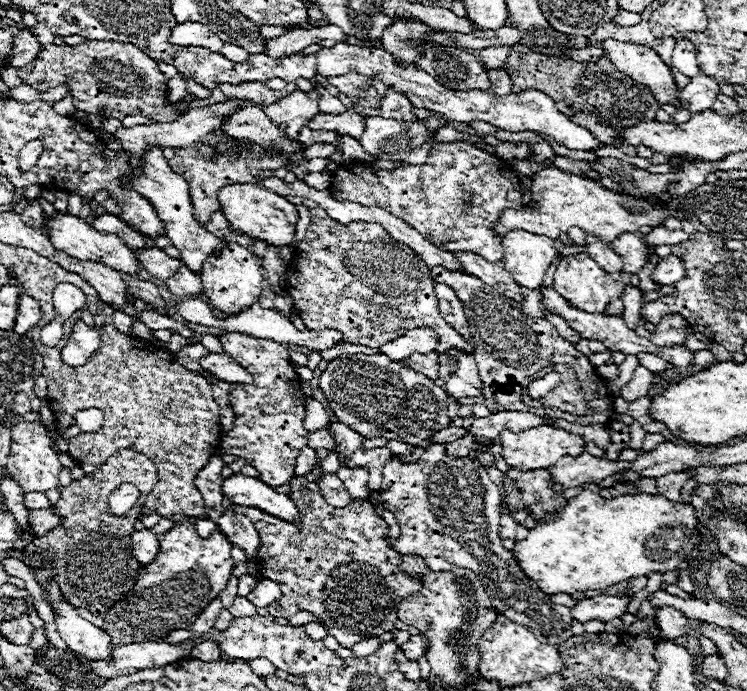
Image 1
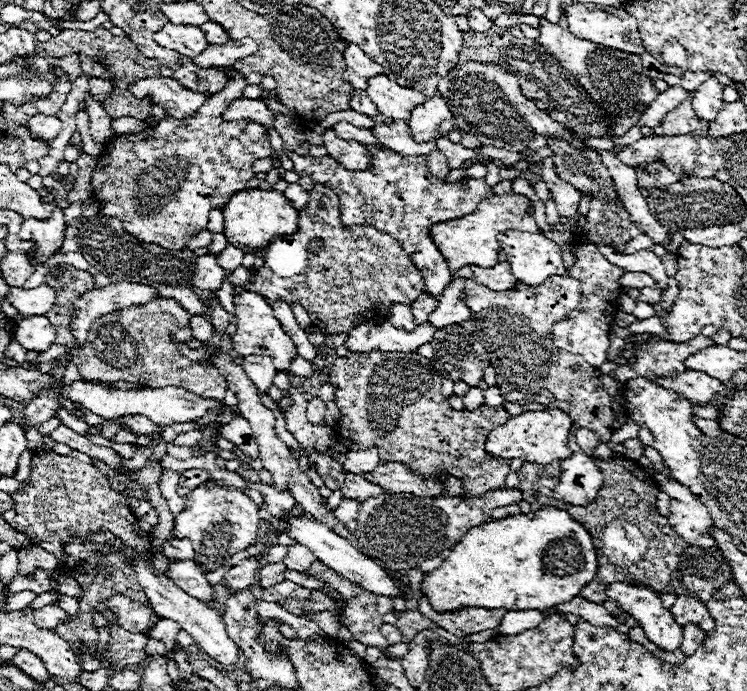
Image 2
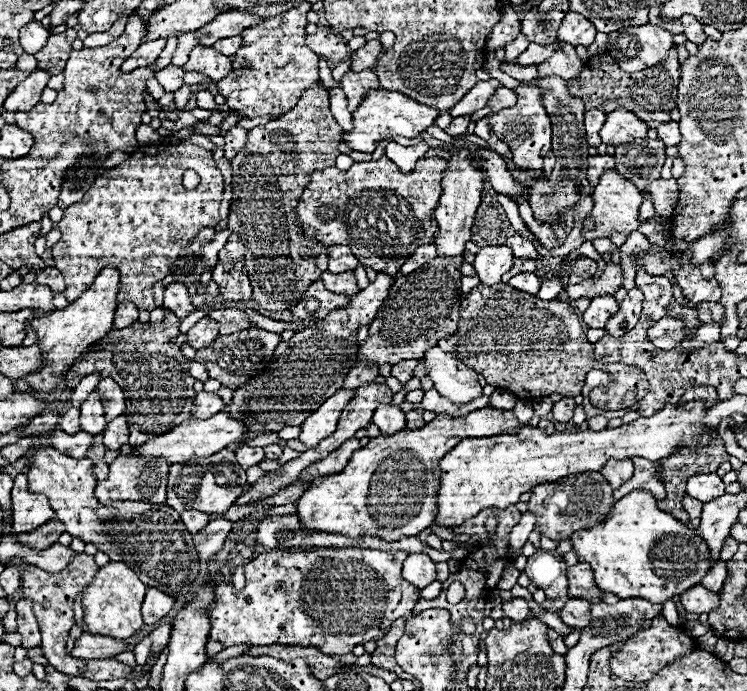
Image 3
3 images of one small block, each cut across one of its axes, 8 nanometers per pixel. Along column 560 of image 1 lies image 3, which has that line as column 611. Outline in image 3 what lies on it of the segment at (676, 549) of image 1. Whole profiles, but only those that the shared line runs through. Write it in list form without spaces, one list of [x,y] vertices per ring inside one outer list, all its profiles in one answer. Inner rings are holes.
[[[634,490],[624,498],[616,500],[612,510],[606,514],[606,520],[588,530],[574,532],[570,540],[578,560],[588,562],[592,566],[598,588],[604,592],[618,594],[620,598],[644,598],[662,604],[670,600],[674,594],[682,594],[684,590],[700,584],[704,574],[708,574],[710,570],[706,542],[694,530],[678,522],[674,516],[658,510],[656,498],[644,490]]]

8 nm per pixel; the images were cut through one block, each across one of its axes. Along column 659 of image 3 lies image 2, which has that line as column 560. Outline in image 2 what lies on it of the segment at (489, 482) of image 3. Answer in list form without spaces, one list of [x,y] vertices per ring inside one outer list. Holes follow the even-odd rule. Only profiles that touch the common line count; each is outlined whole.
[[[544,410],[544,412],[522,412],[520,416],[512,416],[506,424],[494,428],[486,438],[488,454],[496,458],[520,458],[524,462],[536,464],[550,464],[552,460],[566,460],[570,458],[568,448],[568,434],[572,428],[572,420],[562,410]]]

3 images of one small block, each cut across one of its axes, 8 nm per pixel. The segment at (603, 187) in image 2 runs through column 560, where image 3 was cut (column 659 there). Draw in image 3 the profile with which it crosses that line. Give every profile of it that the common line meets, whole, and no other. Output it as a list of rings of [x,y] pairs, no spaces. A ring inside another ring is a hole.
[[[642,138],[636,142],[616,146],[616,172],[626,180],[634,182],[638,190],[646,190],[654,180],[660,178],[660,170],[666,160],[664,142]]]

